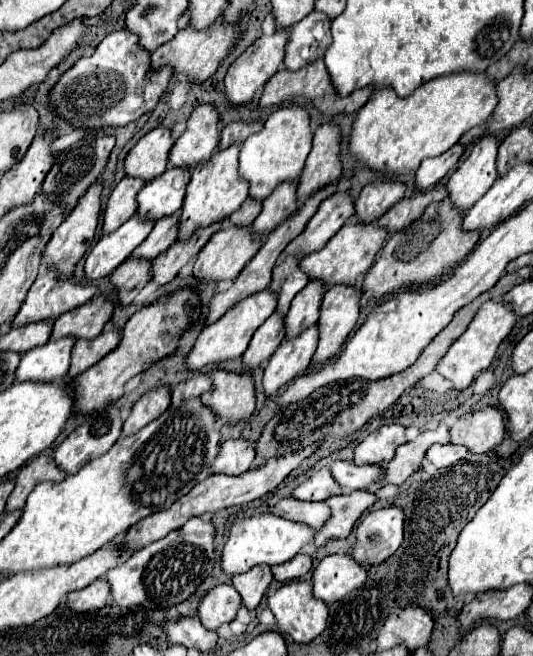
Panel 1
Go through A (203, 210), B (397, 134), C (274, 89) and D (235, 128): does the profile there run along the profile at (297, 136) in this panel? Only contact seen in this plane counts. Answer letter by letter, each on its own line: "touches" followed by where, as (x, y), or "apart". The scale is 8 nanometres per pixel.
A: touches (239, 171)
B: apart
C: touches (290, 102)
D: touches (252, 133)

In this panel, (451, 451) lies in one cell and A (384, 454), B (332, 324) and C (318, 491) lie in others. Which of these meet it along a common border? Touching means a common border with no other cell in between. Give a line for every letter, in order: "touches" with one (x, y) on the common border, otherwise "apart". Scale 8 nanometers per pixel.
A: apart
B: apart
C: apart

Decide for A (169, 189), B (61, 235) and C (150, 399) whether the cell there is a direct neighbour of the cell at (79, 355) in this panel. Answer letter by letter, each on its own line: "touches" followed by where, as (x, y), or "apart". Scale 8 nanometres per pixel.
A: apart
B: apart
C: apart

